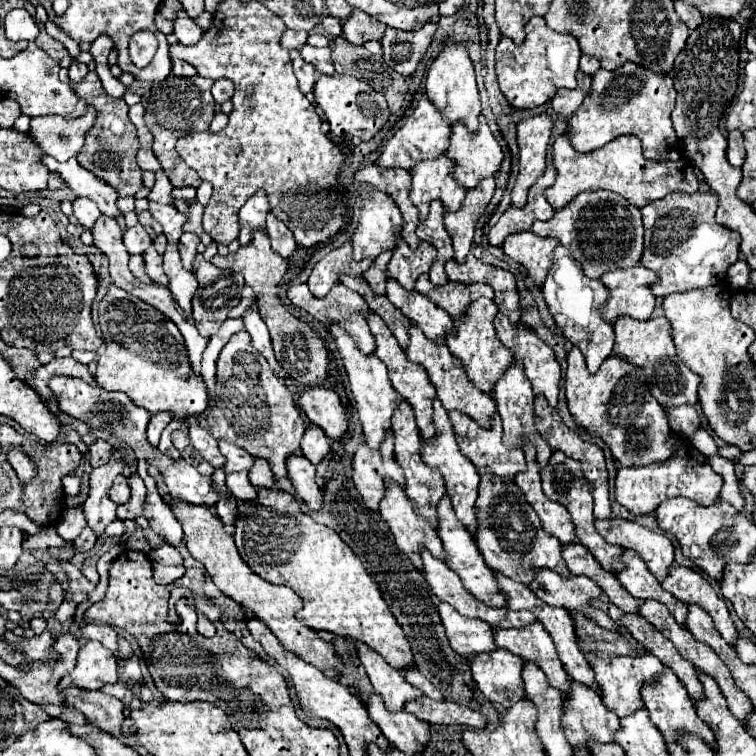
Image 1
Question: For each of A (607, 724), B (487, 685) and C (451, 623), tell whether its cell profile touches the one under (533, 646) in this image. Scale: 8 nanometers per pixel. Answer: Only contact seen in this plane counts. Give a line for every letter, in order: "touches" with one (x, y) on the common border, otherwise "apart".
A: touches (570, 690)
B: touches (512, 653)
C: touches (494, 638)

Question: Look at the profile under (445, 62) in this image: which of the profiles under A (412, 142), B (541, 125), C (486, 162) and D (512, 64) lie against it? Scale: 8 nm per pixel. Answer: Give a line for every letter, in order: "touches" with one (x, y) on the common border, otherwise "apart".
A: touches (437, 109)
B: apart
C: touches (468, 129)
D: apart

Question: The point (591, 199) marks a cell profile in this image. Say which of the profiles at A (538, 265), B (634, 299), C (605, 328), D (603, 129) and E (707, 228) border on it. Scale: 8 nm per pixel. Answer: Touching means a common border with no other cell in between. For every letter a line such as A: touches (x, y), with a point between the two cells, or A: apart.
A: touches (546, 237)
B: touches (618, 268)
C: touches (578, 262)
D: apart
E: touches (643, 235)

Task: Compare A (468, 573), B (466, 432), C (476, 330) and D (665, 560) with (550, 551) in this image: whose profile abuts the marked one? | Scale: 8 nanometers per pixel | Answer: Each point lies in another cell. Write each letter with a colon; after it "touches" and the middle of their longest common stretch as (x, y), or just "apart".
A: touches (483, 557)
B: touches (497, 476)
C: apart
D: apart

